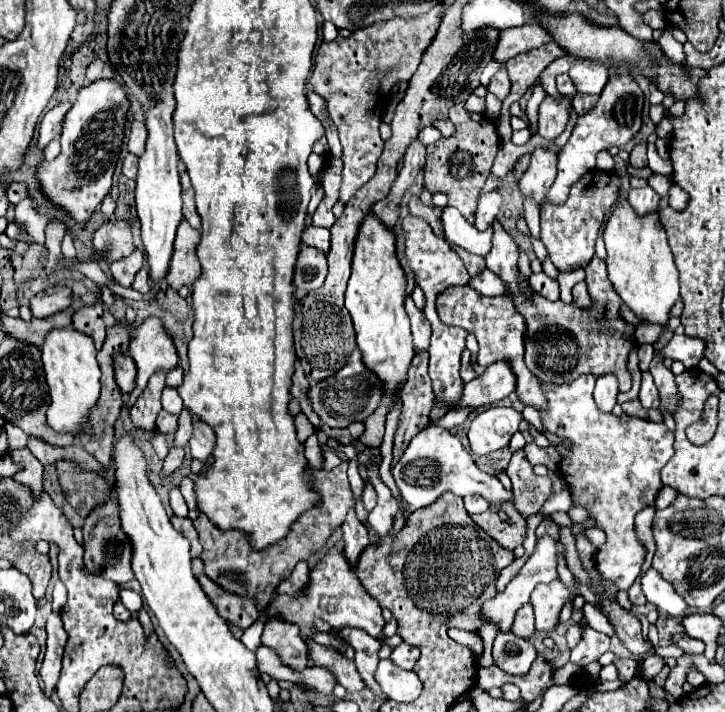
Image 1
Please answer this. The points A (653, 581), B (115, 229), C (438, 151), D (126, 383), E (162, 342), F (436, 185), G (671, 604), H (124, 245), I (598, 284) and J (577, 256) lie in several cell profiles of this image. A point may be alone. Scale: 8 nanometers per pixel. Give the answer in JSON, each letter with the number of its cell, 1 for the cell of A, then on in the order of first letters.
{"A":1,"B":2,"C":3,"D":4,"E":5,"F":3,"G":1,"H":2,"I":6,"J":7}

